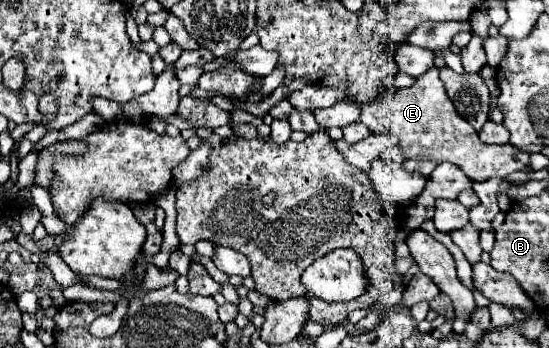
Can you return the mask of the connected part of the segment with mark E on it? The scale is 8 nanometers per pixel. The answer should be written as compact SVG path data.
M433 65L429 67L423 75L419 75L415 79L415 83L411 87L403 87L403 89L397 89L397 99L395 95L391 99L387 97L379 97L371 103L367 103L367 109L365 109L365 127L369 127L373 133L391 133L399 139L399 149L405 153L407 157L407 151L413 147L413 155L409 157L417 157L417 155L431 155L435 161L449 161L449 163L455 163L459 165L459 169L463 169L463 173L467 173L467 177L471 177L473 181L485 181L493 175L499 175L499 177L505 177L513 171L519 171L523 169L527 163L529 163L529 157L531 153L511 145L511 143L505 143L505 145L485 145L479 141L477 137L477 131L455 111L451 99L447 97L445 93L445 87L439 79L439 69Z

